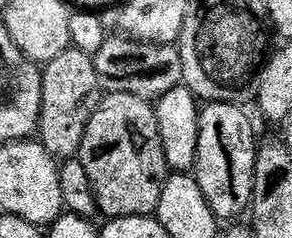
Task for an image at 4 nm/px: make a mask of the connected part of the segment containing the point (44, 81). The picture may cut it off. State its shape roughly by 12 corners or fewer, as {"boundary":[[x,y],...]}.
{"boundary":[[59,52],[41,71],[36,137],[78,153],[103,97],[91,55]]}

